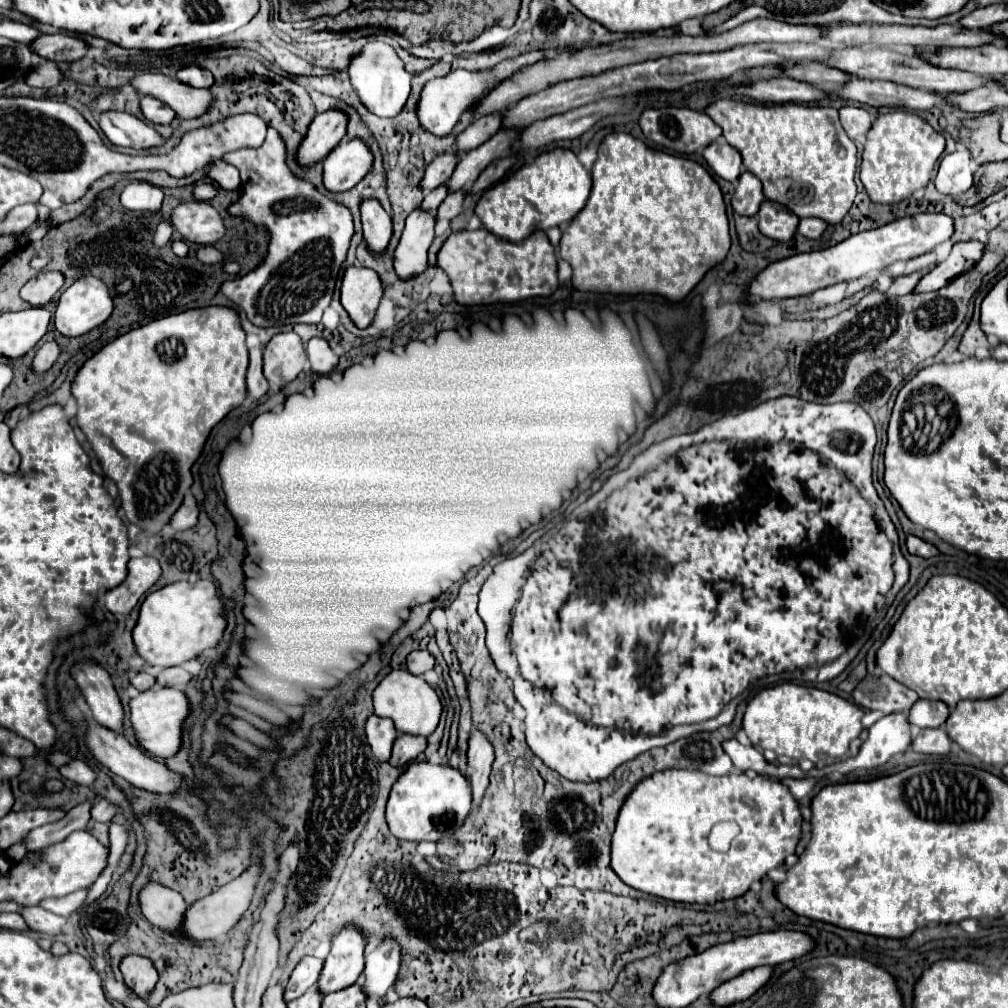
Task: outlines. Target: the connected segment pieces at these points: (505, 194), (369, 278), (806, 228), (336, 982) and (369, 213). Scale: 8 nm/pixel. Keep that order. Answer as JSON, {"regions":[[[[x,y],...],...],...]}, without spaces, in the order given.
{"regions":[[[[556,148],[540,154],[532,164],[518,168],[506,180],[488,188],[474,212],[482,226],[508,242],[522,242],[536,230],[548,230],[574,220],[590,196],[590,172],[578,162],[572,150]]],[[[346,268],[340,288],[342,306],[358,328],[368,328],[382,298],[382,284],[370,268]]],[[[802,218],[798,224],[798,232],[806,238],[820,238],[822,232],[826,230],[828,224],[824,224],[824,220],[820,218]]],[[[354,922],[346,924],[332,942],[332,950],[324,962],[318,986],[324,994],[342,990],[358,980],[364,970],[366,936]]],[[[364,200],[362,206],[362,230],[364,242],[370,254],[384,254],[392,238],[392,220],[378,204],[378,200]]]]}

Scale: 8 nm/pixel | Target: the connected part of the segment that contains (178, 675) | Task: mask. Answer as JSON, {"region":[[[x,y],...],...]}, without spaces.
{"region":[[[180,666],[176,668],[166,668],[158,674],[158,682],[162,686],[170,686],[170,688],[184,688],[190,680],[190,674],[186,670],[182,670]]]}

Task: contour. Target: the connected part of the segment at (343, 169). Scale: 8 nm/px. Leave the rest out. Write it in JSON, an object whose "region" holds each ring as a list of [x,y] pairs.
{"region":[[[362,138],[344,140],[324,158],[324,186],[332,192],[350,190],[370,172],[372,164],[374,154]]]}

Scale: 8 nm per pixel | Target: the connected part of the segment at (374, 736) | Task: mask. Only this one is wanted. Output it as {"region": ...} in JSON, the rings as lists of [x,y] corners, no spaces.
{"region":[[[370,716],[366,720],[366,738],[368,738],[368,744],[374,752],[374,756],[380,762],[388,762],[392,742],[396,740],[394,722],[386,720],[386,718],[380,718],[380,716]]]}

